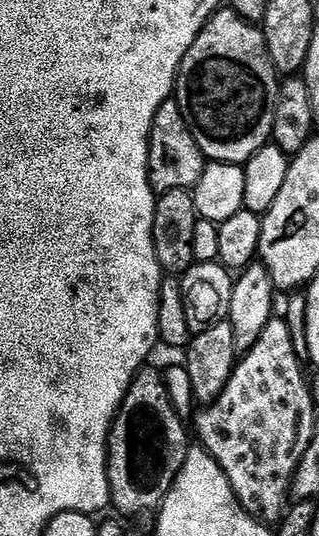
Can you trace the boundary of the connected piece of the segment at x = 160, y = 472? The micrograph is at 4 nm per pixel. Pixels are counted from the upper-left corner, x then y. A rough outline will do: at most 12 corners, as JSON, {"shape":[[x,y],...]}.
{"shape":[[140,369],[107,437],[111,505],[152,516],[188,426],[164,374]]}

